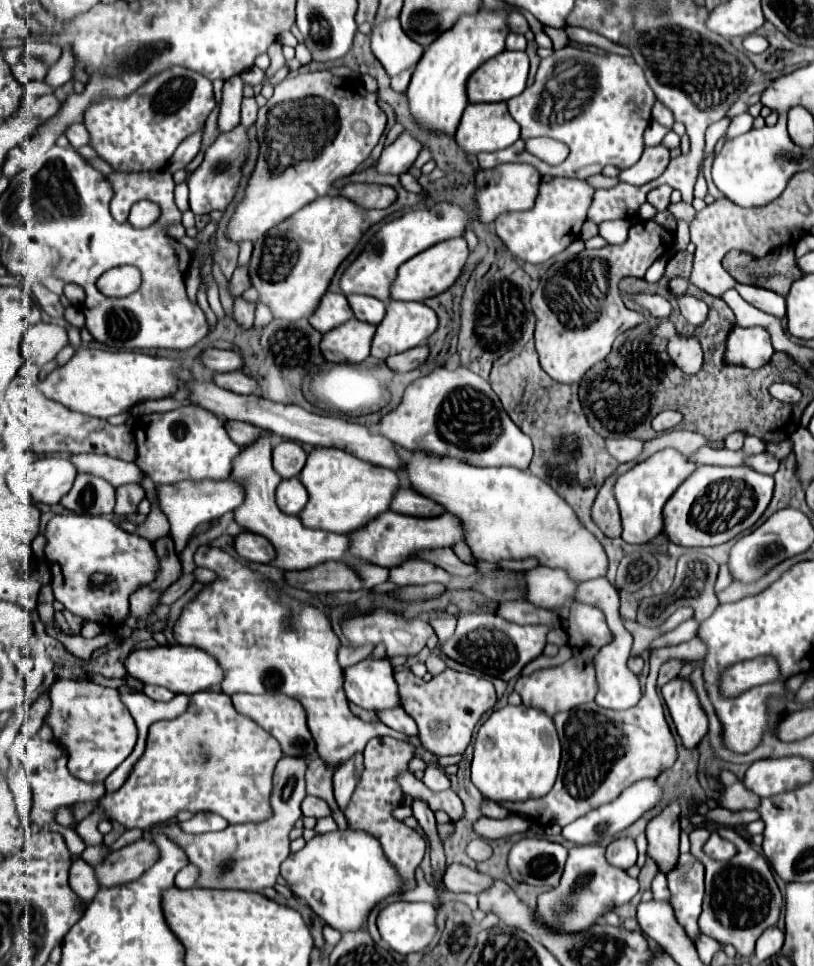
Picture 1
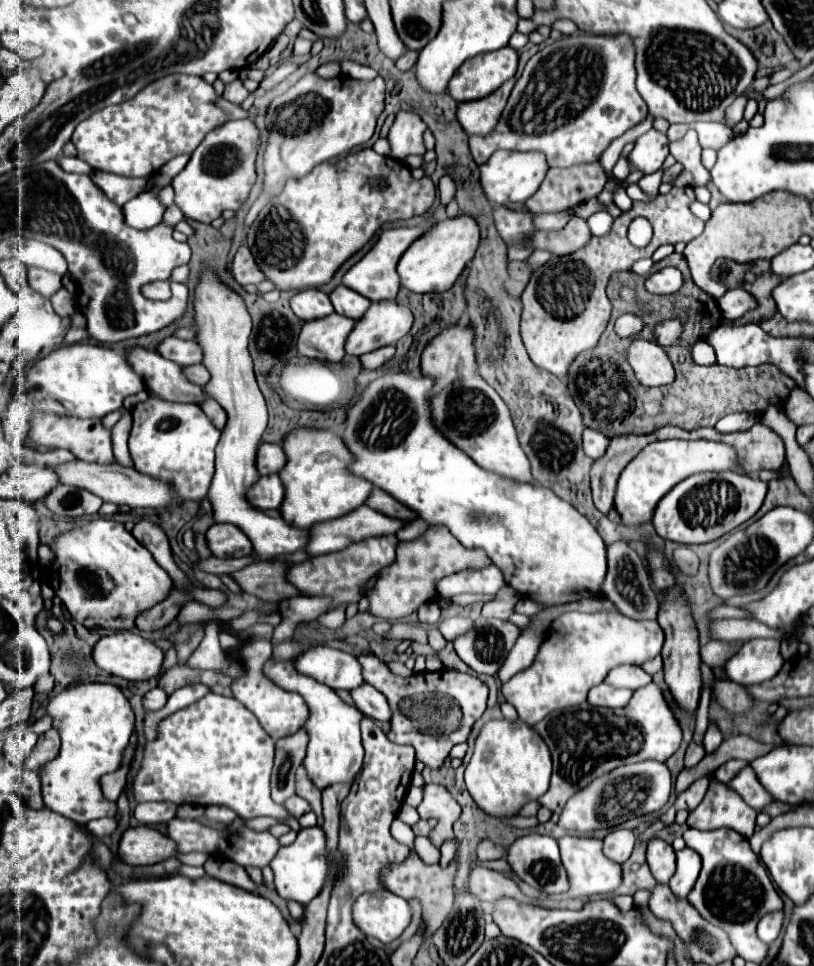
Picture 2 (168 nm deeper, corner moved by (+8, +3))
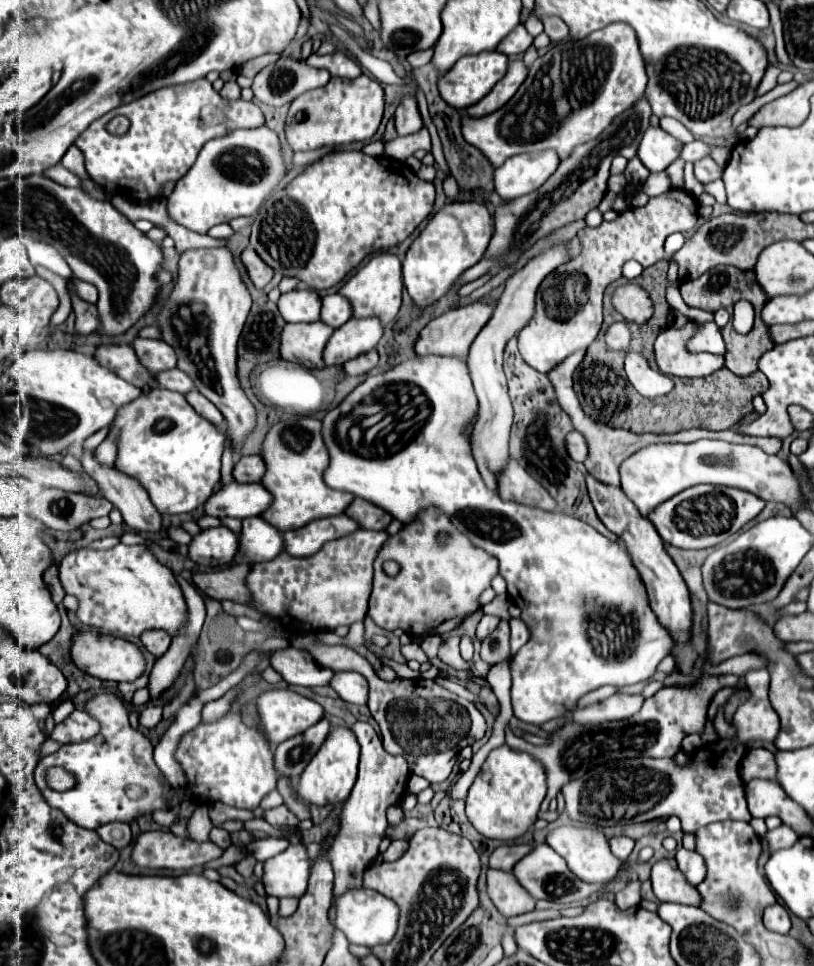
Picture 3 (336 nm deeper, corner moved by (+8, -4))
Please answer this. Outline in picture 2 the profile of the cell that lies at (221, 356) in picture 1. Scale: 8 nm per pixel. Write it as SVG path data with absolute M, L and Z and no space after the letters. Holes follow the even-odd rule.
M168 336L156 346L156 352L180 366L192 366L202 362L202 350L194 340L180 340L180 338Z

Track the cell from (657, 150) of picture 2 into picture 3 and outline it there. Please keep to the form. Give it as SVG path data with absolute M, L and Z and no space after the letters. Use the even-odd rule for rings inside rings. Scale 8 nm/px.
M650 127L638 147L638 159L642 161L642 165L650 171L650 173L660 173L664 171L674 159L678 159L682 145L668 135L666 131L662 131L660 127L654 129Z

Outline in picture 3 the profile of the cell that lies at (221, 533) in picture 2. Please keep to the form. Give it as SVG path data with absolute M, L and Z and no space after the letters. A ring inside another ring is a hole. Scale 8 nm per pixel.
M224 525L204 529L190 543L190 559L206 567L232 565L236 551L238 551L238 537Z

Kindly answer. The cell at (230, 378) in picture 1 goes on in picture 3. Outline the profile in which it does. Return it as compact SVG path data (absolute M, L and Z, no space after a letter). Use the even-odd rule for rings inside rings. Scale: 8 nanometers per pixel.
M172 369L172 371L164 371L164 373L158 373L156 375L160 387L164 389L170 389L170 391L178 391L182 395L186 395L188 391L192 391L196 385L194 381L180 369Z

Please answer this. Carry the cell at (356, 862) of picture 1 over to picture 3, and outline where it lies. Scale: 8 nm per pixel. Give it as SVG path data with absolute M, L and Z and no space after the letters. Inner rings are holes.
M304 843L290 845L276 857L264 863L264 887L268 895L302 897L308 889L310 879L310 857Z

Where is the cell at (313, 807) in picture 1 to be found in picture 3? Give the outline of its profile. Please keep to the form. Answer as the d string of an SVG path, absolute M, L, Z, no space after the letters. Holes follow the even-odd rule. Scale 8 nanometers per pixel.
M286 805L268 809L268 811L264 813L264 819L266 819L270 825L292 825L292 827L298 825L298 817L296 817Z

